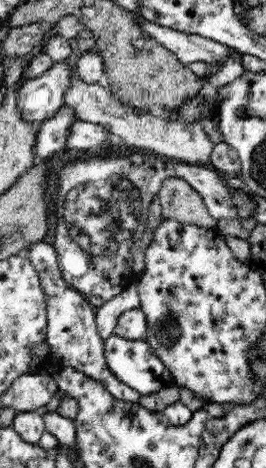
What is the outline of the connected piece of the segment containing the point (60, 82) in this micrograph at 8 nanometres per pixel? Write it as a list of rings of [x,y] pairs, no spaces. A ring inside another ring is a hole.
[[[68,59],[54,62],[40,77],[21,81],[18,87],[18,110],[22,118],[40,124],[64,106],[64,93],[72,81]]]

